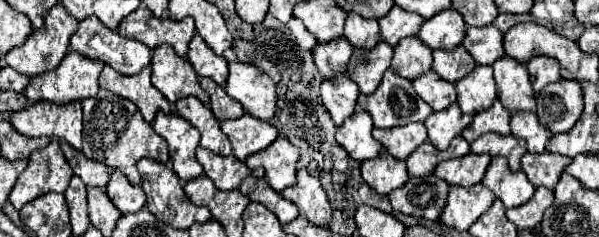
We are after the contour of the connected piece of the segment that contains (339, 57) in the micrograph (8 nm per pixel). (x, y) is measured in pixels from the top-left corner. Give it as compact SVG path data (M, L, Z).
M333 39L329 43L317 43L313 47L315 65L325 79L345 73L351 53L353 53L353 45L349 45L347 39Z

